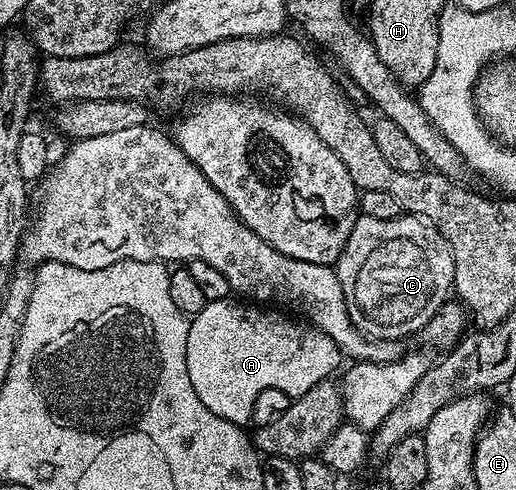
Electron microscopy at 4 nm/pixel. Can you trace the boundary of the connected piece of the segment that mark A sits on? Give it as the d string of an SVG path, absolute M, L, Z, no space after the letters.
M232 298L208 301L201 312L189 319L187 377L191 377L191 386L195 388L199 401L203 401L211 413L232 423L245 425L253 415L257 398L264 391L282 391L289 395L290 400L298 399L307 393L307 389L319 385L319 381L330 378L334 374L332 371L343 363L342 353L335 341L331 341L331 337L327 337L327 333L318 327L249 301L233 302Z

